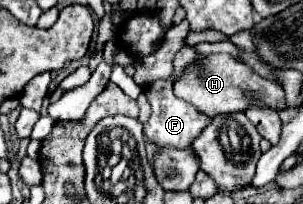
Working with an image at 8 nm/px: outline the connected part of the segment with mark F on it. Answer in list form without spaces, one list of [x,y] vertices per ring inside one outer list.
[[[184,45],[178,53],[176,53],[176,59],[174,59],[174,75],[170,79],[160,79],[160,81],[154,81],[146,87],[146,97],[152,105],[152,115],[148,119],[148,123],[144,123],[144,135],[156,145],[156,147],[188,147],[192,143],[192,139],[210,123],[210,117],[208,115],[202,115],[200,111],[196,111],[196,108],[187,103],[186,101],[179,99],[172,93],[172,81],[180,75],[182,67],[192,63],[196,59],[196,51],[188,45]]]

